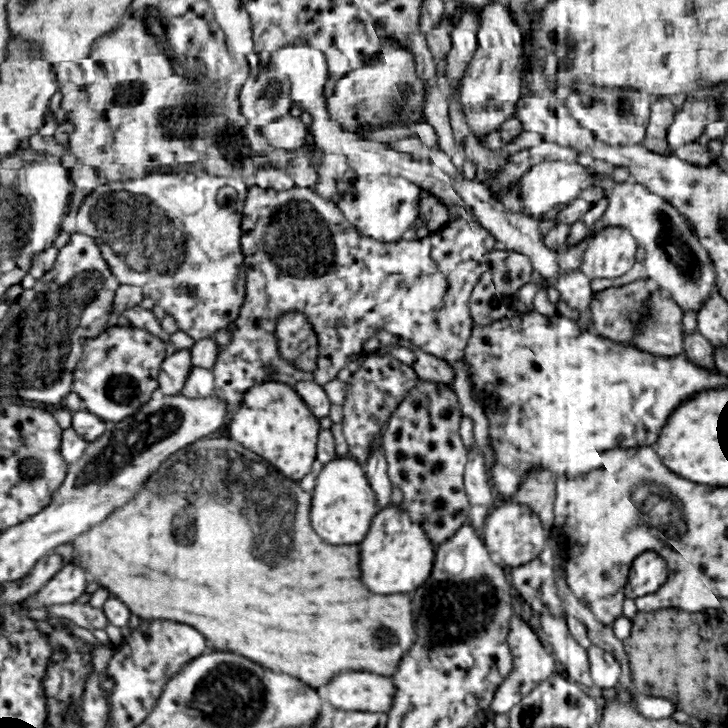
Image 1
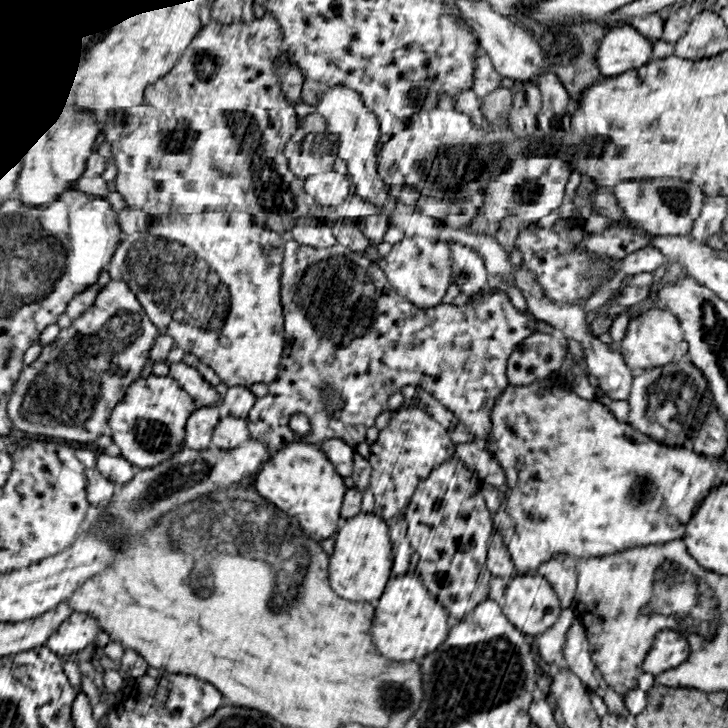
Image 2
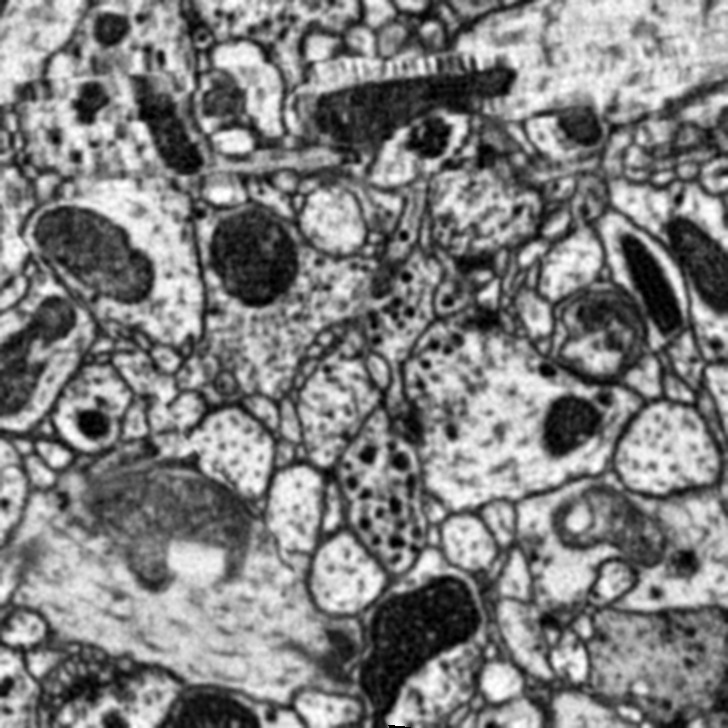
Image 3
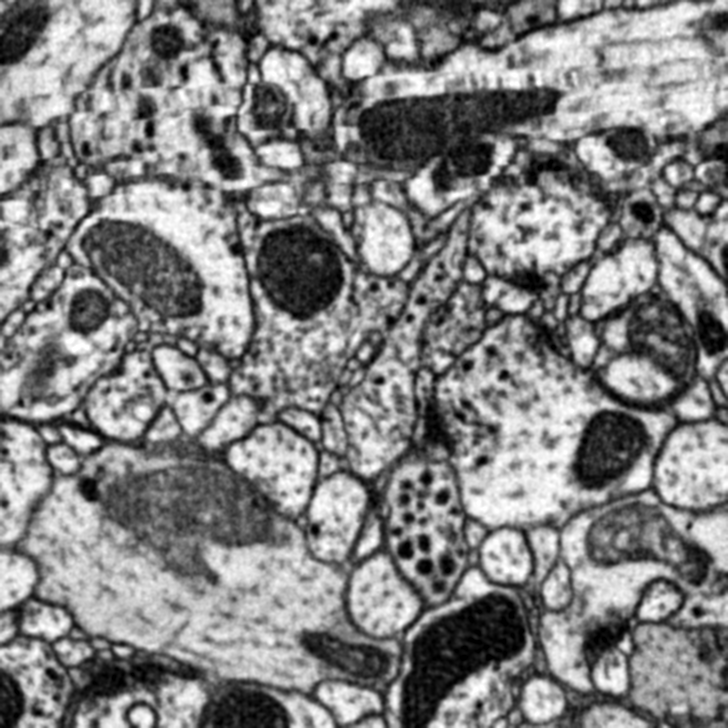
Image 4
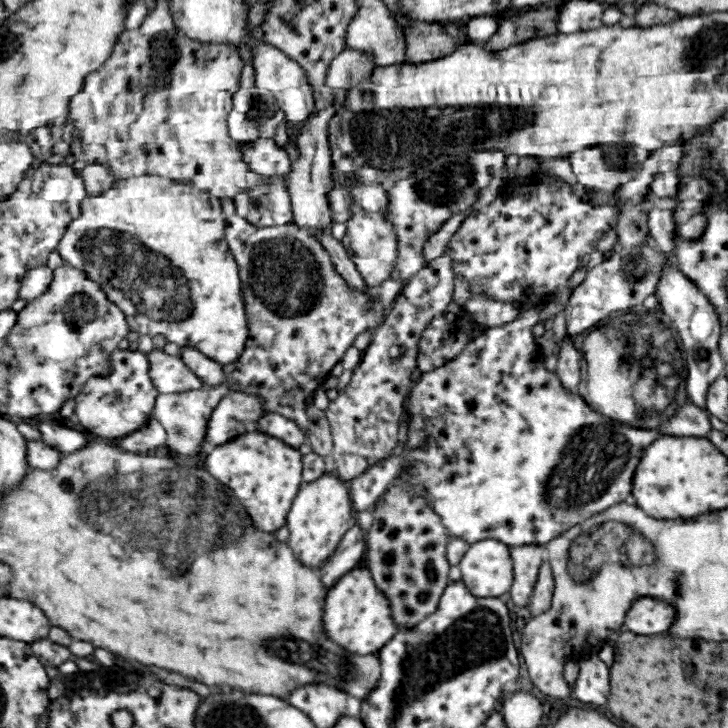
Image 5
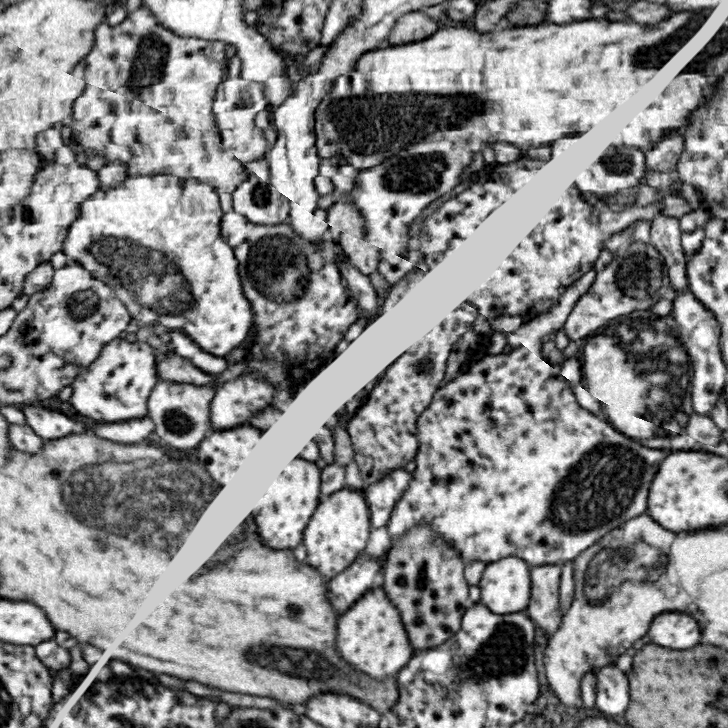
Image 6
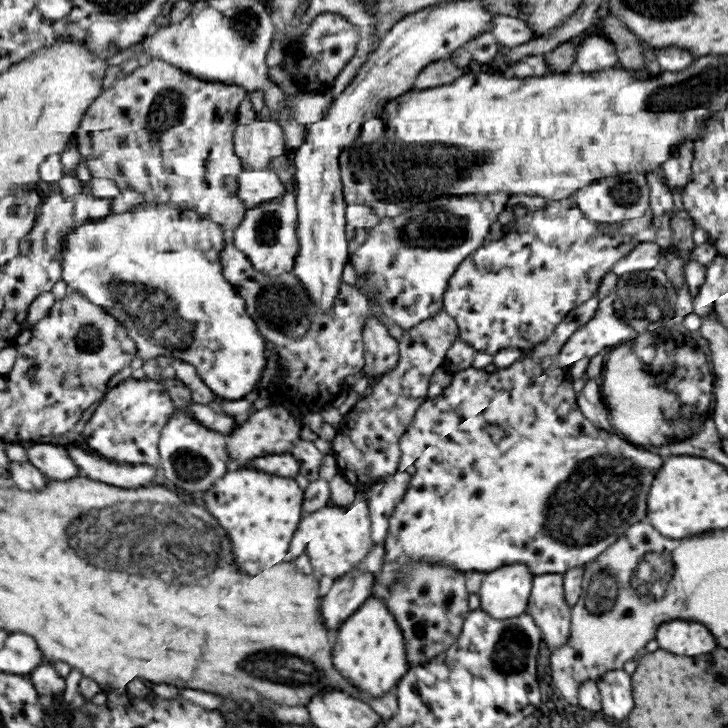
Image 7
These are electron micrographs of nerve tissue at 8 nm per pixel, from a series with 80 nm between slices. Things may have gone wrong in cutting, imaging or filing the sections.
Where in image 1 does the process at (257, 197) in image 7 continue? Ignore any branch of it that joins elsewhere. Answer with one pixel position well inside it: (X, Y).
(290, 133)

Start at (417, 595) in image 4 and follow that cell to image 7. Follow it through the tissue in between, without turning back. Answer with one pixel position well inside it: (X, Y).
(372, 652)

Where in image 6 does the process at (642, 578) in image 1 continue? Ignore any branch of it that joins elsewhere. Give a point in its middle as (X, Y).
(674, 630)

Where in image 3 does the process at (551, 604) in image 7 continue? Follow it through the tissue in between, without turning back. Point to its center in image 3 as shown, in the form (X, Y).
(500, 516)

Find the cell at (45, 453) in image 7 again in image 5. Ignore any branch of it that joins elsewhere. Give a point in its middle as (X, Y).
(66, 441)

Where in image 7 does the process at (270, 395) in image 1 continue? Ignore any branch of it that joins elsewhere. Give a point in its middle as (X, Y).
(263, 512)

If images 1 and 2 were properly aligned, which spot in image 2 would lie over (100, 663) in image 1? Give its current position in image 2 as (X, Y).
(114, 708)

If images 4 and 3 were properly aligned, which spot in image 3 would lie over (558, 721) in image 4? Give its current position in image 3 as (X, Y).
(518, 704)

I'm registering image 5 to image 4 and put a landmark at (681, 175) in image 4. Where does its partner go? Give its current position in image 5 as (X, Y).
(672, 189)

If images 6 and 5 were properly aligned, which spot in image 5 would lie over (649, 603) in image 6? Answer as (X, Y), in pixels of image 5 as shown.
(630, 589)

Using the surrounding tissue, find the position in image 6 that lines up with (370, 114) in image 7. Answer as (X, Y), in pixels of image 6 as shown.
(347, 68)

